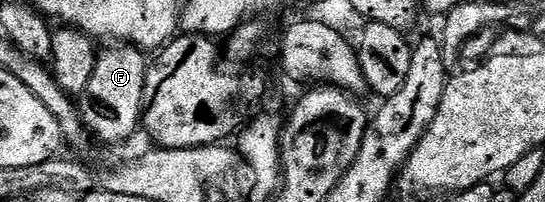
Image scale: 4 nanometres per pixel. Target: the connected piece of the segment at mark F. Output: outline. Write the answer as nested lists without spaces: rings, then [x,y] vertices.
[[[109,46],[109,48],[104,52],[104,50],[98,51],[97,61],[95,62],[95,74],[91,74],[91,82],[87,82],[87,90],[83,93],[85,105],[82,103],[80,105],[79,111],[81,113],[81,118],[85,122],[85,127],[89,129],[90,133],[94,137],[97,136],[102,140],[103,143],[107,144],[106,146],[114,146],[119,145],[129,137],[131,134],[135,134],[135,132],[139,129],[139,125],[141,124],[141,109],[143,107],[143,94],[145,93],[145,74],[147,71],[147,59],[145,60],[146,53],[142,51],[140,48],[134,48],[132,46]]]

